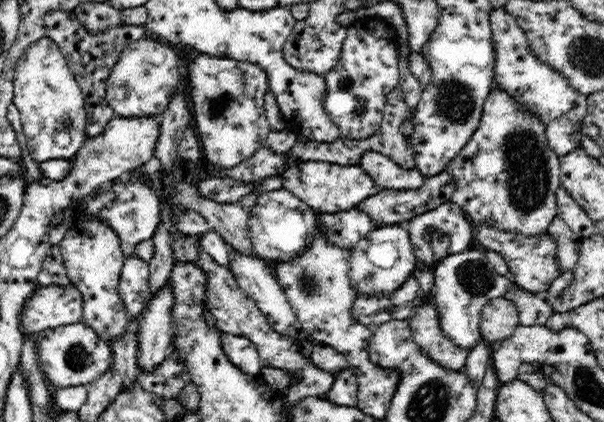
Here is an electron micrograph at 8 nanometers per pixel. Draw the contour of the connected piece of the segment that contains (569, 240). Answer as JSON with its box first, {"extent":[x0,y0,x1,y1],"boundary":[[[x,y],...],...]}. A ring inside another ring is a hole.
{"extent":[546,216,585,273],"boundary":[[[559,216],[553,217],[546,231],[557,242],[557,269],[563,273],[568,269],[574,269],[579,258],[580,245],[585,237],[575,233]]]}

